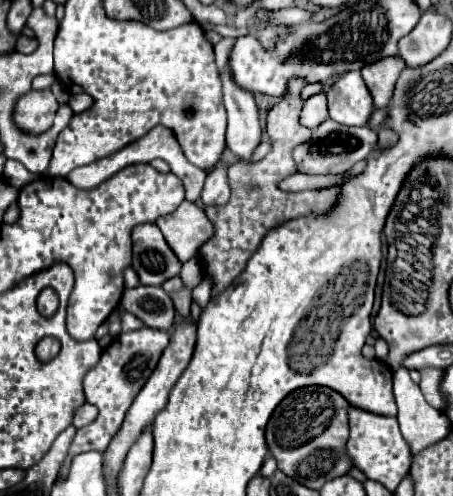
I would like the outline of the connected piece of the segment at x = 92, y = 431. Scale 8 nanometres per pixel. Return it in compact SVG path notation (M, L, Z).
M146 326L140 328L140 330L134 330L134 332L124 332L124 334L116 336L114 342L102 352L102 358L98 360L98 364L92 366L86 372L86 376L84 376L86 402L94 404L100 412L98 412L98 418L92 424L76 430L76 436L74 436L74 440L70 444L70 450L68 450L68 456L60 466L58 480L68 478L70 462L76 454L82 454L82 452L88 452L88 450L106 452L108 444L118 434L118 430L124 422L124 416L126 416L128 408L132 406L136 394L142 390L142 386L150 378L152 370L156 368L162 350L168 346L168 340L170 340L170 336L166 332L150 330Z

